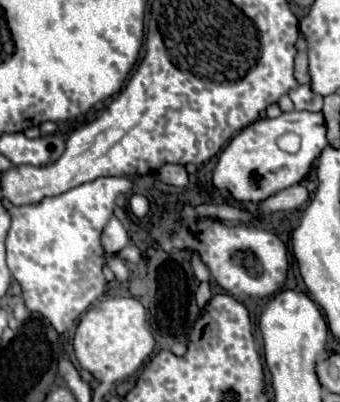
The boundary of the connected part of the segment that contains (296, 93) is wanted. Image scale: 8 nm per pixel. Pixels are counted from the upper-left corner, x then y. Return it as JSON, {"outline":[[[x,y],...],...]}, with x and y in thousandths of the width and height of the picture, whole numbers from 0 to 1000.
{"outline":[[[874,214],[850,224],[850,244],[868,259],[868,274],[909,274],[909,279],[944,279],[950,244],[915,229],[915,214]]]}

